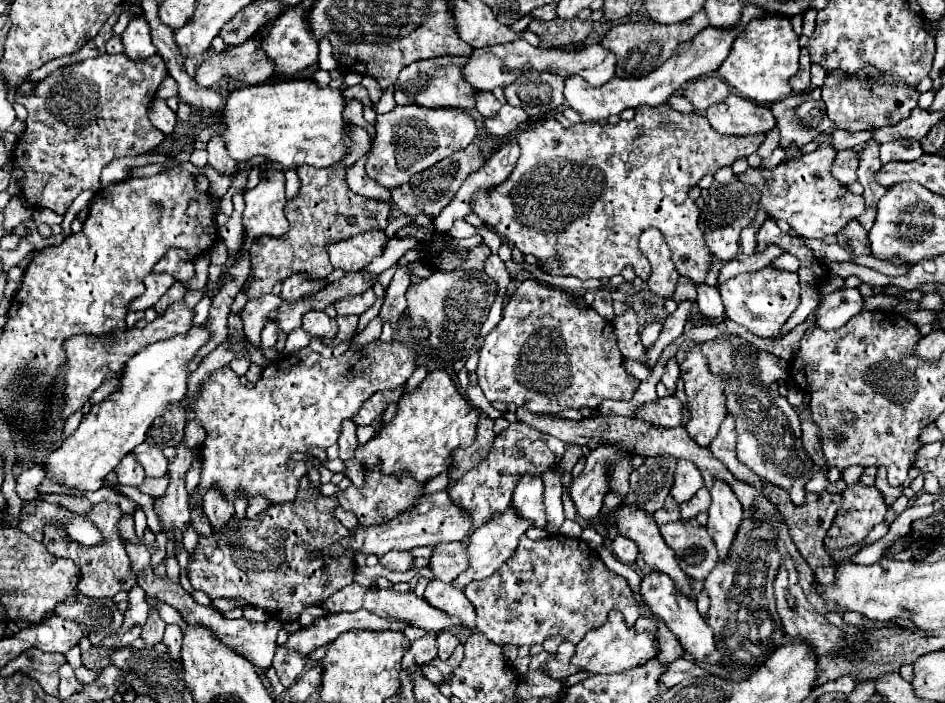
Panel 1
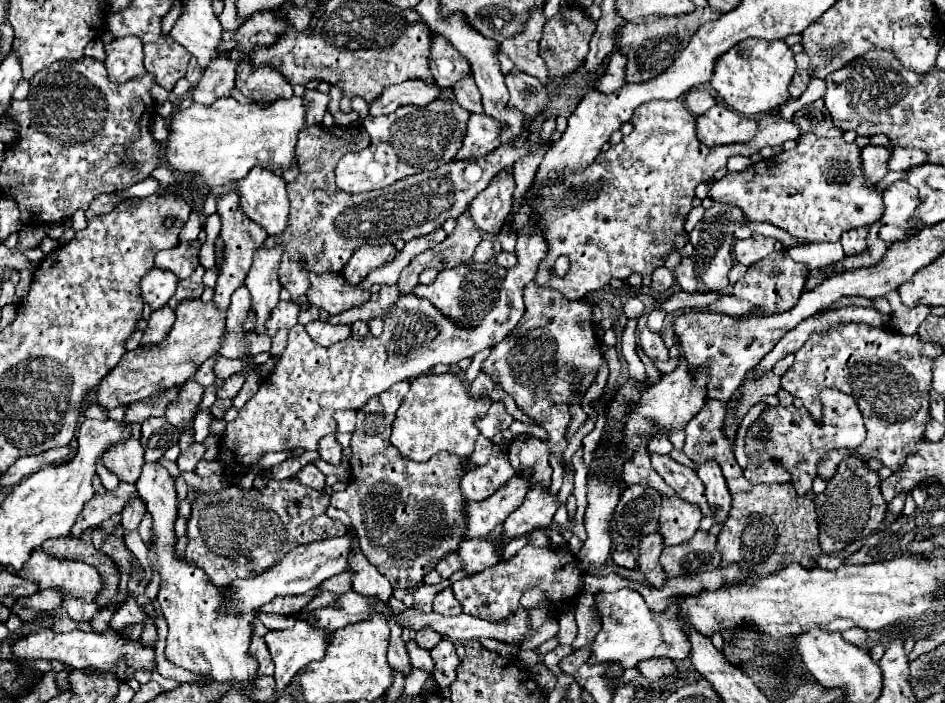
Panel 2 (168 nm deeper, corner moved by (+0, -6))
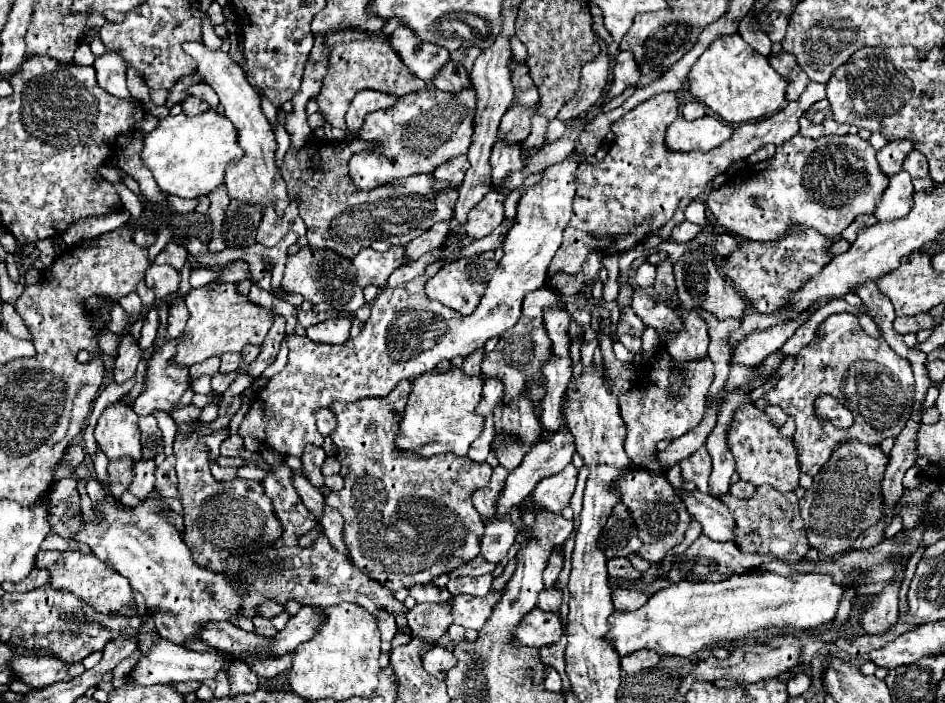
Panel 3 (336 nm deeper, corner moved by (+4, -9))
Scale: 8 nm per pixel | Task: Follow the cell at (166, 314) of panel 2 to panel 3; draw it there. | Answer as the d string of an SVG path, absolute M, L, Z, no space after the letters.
M126 333L122 335L120 347L118 347L118 357L116 357L116 367L114 367L114 383L124 383L134 377L136 367L140 363L140 347L134 343L134 339Z

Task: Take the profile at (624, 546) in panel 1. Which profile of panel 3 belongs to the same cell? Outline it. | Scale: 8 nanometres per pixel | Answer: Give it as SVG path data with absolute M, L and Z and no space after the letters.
M610 559L608 561L608 577L622 579L622 581L638 581L642 577L630 563L630 559Z

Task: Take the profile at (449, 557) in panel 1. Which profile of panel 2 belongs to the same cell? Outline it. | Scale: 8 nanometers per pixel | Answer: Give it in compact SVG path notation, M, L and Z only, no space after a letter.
M468 538L460 542L460 550L456 552L462 560L460 570L472 576L488 566L494 566L500 560L496 550L496 544L492 544L488 538Z

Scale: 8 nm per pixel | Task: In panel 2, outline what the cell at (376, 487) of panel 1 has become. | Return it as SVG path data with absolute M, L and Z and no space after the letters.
M400 382L392 386L392 390L386 390L384 394L378 394L376 398L368 400L364 408L358 410L358 420L356 420L356 430L352 434L352 458L350 458L350 470L352 476L348 480L348 488L344 492L334 492L330 496L330 504L334 508L344 510L352 518L352 526L356 530L360 550L388 578L392 588L404 588L414 592L416 586L422 582L422 578L434 570L438 560L454 552L456 546L464 540L460 538L460 502L464 502L460 494L460 468L466 464L466 458L456 458L452 454L436 454L436 458L418 464L418 462L408 462L396 454L396 448L388 442L390 426L396 418L396 410L408 392L410 382Z

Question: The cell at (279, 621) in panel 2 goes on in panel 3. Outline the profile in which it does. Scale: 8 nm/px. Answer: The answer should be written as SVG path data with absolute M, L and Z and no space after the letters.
M256 617L252 621L254 621L254 633L258 633L260 637L272 637L272 635L276 635L276 629L272 627L272 623L268 619Z

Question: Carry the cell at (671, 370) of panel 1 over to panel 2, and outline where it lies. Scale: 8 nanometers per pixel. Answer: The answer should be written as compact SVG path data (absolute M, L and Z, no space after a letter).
M642 328L640 330L640 344L642 344L642 350L646 352L648 358L662 360L662 362L668 362L670 360L668 348L664 346L660 334L652 334L648 328Z

